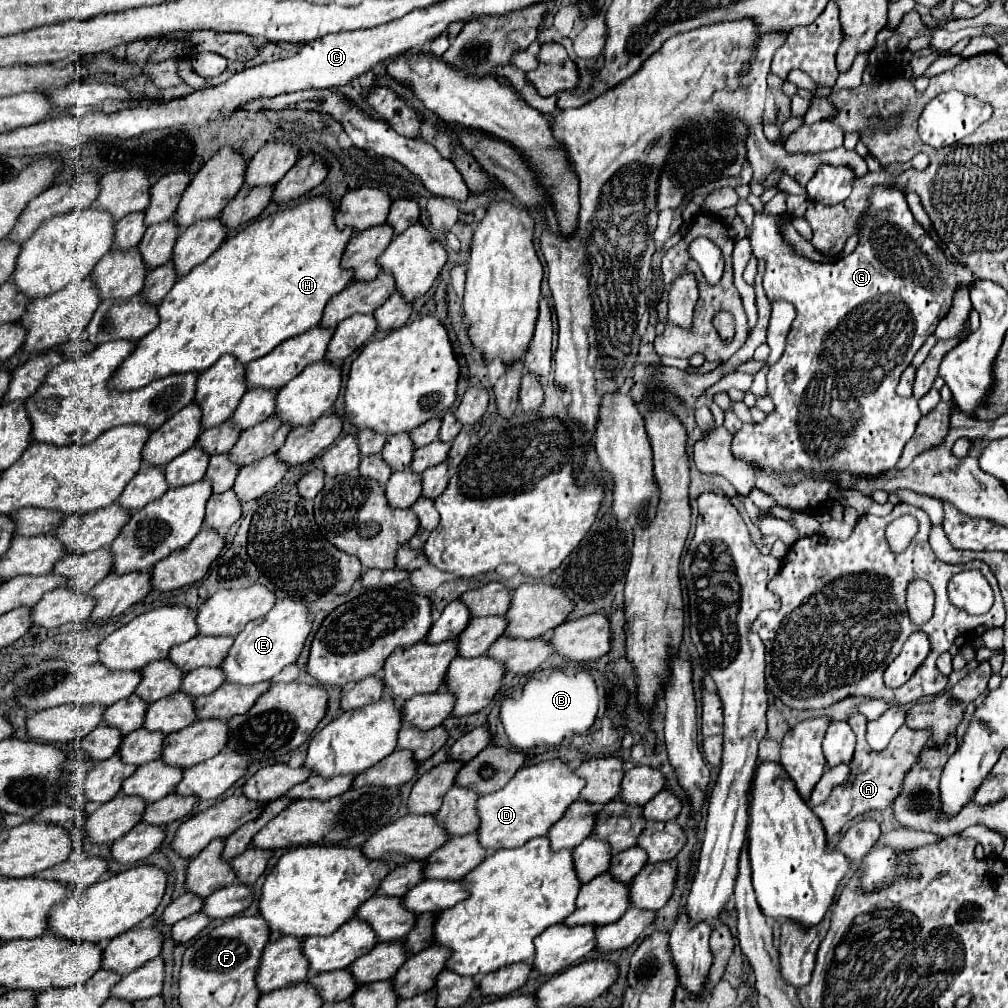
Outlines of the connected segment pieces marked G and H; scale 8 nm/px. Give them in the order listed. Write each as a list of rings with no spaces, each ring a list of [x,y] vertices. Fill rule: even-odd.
[[[877,187],[871,197],[869,213],[861,219],[859,245],[849,255],[835,263],[815,263],[797,253],[781,237],[781,217],[761,213],[755,215],[751,247],[755,257],[767,261],[763,287],[769,301],[789,301],[797,309],[795,323],[787,335],[787,347],[781,359],[769,367],[767,387],[775,401],[775,413],[769,413],[763,423],[743,425],[733,437],[733,453],[739,459],[759,463],[765,471],[759,475],[757,487],[777,499],[779,505],[799,511],[819,511],[829,499],[835,499],[839,487],[827,481],[801,481],[795,487],[785,487],[779,473],[813,471],[825,473],[845,469],[851,473],[881,473],[893,469],[903,453],[903,447],[913,437],[919,423],[919,407],[915,399],[905,399],[895,393],[901,373],[911,363],[913,355],[935,331],[937,323],[951,309],[953,295],[959,287],[969,289],[979,277],[967,267],[953,263],[929,237],[929,233],[913,219],[905,195],[897,189]],[[903,351],[897,365],[897,353]],[[787,373],[795,373],[793,383],[785,381]]]
[[[309,197],[305,203],[279,209],[263,219],[255,219],[235,235],[227,237],[207,261],[191,269],[191,273],[173,285],[159,305],[161,323],[147,337],[137,341],[137,349],[115,371],[109,385],[119,391],[133,391],[167,375],[187,371],[201,373],[209,369],[223,353],[235,355],[243,365],[247,365],[259,357],[265,357],[285,339],[319,325],[327,301],[353,281],[351,269],[341,267],[341,257],[353,229],[337,229],[335,213],[337,207],[327,197]]]

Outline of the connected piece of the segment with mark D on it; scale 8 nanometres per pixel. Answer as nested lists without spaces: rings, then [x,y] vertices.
[[[549,759],[521,767],[503,789],[483,795],[477,801],[481,817],[477,831],[481,845],[487,849],[487,853],[493,853],[505,847],[521,847],[533,837],[547,835],[551,825],[555,825],[565,815],[567,807],[579,799],[583,787],[585,779],[575,777],[575,771],[561,759]]]

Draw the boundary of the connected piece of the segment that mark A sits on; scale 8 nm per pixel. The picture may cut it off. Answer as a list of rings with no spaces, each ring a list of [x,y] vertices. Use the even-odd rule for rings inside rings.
[[[861,713],[849,715],[847,723],[851,725],[853,733],[857,735],[857,749],[855,749],[855,757],[849,763],[851,775],[845,783],[833,787],[831,795],[827,797],[827,801],[823,801],[821,805],[813,807],[813,813],[821,819],[825,831],[827,831],[827,839],[833,839],[833,835],[837,835],[843,825],[851,819],[855,819],[857,815],[863,815],[867,811],[883,811],[889,805],[893,805],[893,801],[901,795],[901,787],[903,787],[903,779],[907,775],[907,771],[917,763],[921,751],[925,749],[931,733],[929,731],[913,731],[907,725],[903,725],[899,729],[899,733],[893,735],[891,743],[887,745],[887,749],[883,751],[875,751],[867,745],[865,741],[865,729],[867,729],[867,719]]]

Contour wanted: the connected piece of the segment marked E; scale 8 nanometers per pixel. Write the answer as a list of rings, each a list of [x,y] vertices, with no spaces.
[[[291,599],[277,601],[275,607],[261,619],[247,623],[247,627],[237,635],[227,661],[223,661],[223,671],[229,683],[239,685],[255,685],[261,681],[271,681],[283,667],[297,661],[301,655],[305,641],[313,629],[309,621],[309,609],[305,603],[297,603]]]

